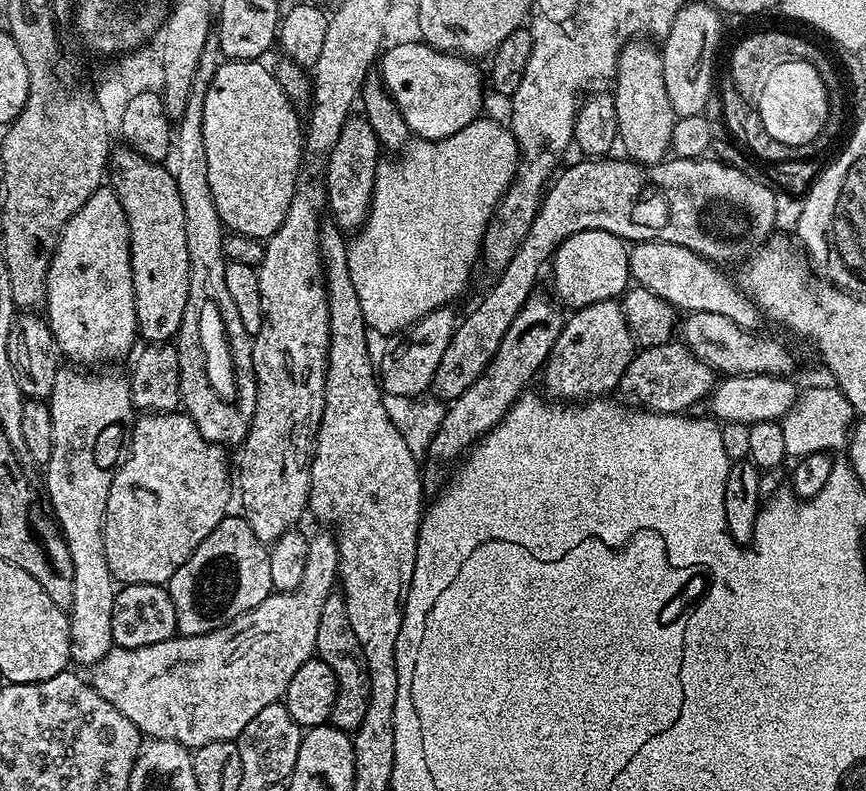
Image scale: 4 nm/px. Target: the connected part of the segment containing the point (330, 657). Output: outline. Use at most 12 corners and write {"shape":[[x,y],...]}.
{"shape":[[343,595],[318,614],[315,655],[336,679],[331,723],[352,734],[370,678]]}

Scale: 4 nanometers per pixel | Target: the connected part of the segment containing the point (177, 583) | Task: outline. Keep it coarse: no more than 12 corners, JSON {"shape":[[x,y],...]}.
{"shape":[[229,514],[167,585],[176,631],[201,636],[274,589],[268,548]]}

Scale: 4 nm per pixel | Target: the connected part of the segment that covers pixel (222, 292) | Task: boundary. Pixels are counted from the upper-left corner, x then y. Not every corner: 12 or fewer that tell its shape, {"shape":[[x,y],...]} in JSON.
{"shape":[[203,46],[163,166],[186,217],[192,298],[225,297],[224,227],[202,135],[206,91],[224,57]]}

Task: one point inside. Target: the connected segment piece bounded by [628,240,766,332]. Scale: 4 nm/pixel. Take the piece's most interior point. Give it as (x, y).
(689, 282)

